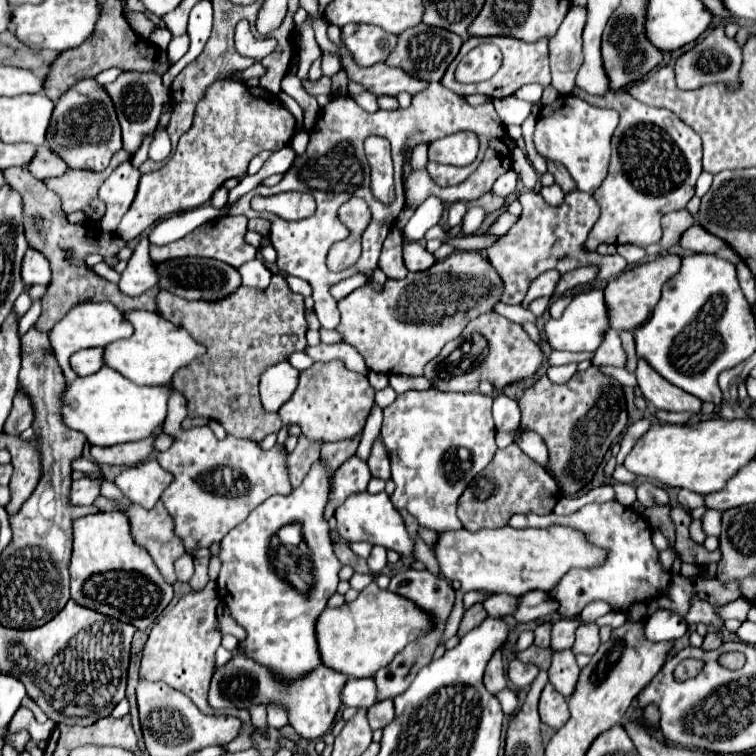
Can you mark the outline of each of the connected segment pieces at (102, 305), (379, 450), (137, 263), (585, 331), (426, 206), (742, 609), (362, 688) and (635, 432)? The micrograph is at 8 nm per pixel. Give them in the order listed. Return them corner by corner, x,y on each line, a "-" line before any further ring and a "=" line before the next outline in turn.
100,301
100,303
80,303
70,309
68,317
64,317
60,323
54,325
50,331
50,345
56,353
56,359
60,361
60,367
64,374
66,383
70,385
78,376
69,366
69,357
72,353
88,347
106,347
112,341
118,341
122,337
132,335
132,323
124,317
120,309
116,309
110,301
=
380,435
376,437
376,441
374,441
372,449
370,449
368,465
370,465
374,477
380,477
380,479
390,477
390,461
388,461
388,453
384,449
384,443
380,443
=
142,239
134,251
134,255
128,261
126,271
122,273
122,279
118,283
120,291
126,295
142,295
144,291
156,287
156,265
148,253
146,239
=
598,289
580,293
572,299
560,319
548,319
546,323
546,339
554,349
560,351
596,351
602,345
604,333
610,329
608,307
604,301
604,293
=
428,197
426,201
422,201
418,205
416,213
412,215
412,219
404,227
406,241
420,241
424,237
424,233
440,221
442,211
444,211
444,207
438,197
=
736,599
736,601
730,601
730,603
726,603
726,605
716,607
714,613
716,613
716,617
718,617
720,621
726,621
726,619
738,619
738,621
744,621
750,607
752,607
752,605
750,605
748,601
744,601
744,599
=
350,679
342,689
342,705
344,707
370,707
376,703
376,683
370,679
=
640,419
640,421
632,423
632,425
626,429
626,433
624,433
624,437
622,437
622,443
620,443
620,451
618,451
618,455
616,455
618,463
624,461
626,453
632,451
632,445
636,445
636,441
640,441
640,437
644,437
644,433
646,433
648,429
650,429
650,421
646,421
646,419

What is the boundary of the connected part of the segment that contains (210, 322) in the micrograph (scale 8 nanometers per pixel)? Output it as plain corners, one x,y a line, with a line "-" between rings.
272,275
266,291
240,285
234,293
220,301
188,301
174,293
160,291
156,297
158,313
184,327
196,341
206,345
206,355
182,367
172,377
172,387
186,397
188,417
206,417
224,425
226,433
262,441
282,427
278,413
268,413
260,405
258,383
260,373
268,365
288,361
296,351
306,349
306,317
304,297
290,291
284,275

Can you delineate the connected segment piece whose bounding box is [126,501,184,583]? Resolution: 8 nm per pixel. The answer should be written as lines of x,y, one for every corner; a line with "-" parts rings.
158,501
150,511
140,505
130,505
126,515
130,519
134,541
148,549
164,579
168,583
176,583
174,561
184,553
184,547
174,535
172,517
164,509
162,501

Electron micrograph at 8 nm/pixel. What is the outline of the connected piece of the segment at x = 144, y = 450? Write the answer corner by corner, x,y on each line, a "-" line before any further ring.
154,437
144,441
128,443
128,445
112,445
112,449
96,449
92,447
92,459
100,465
136,465
138,461
146,459
152,453

